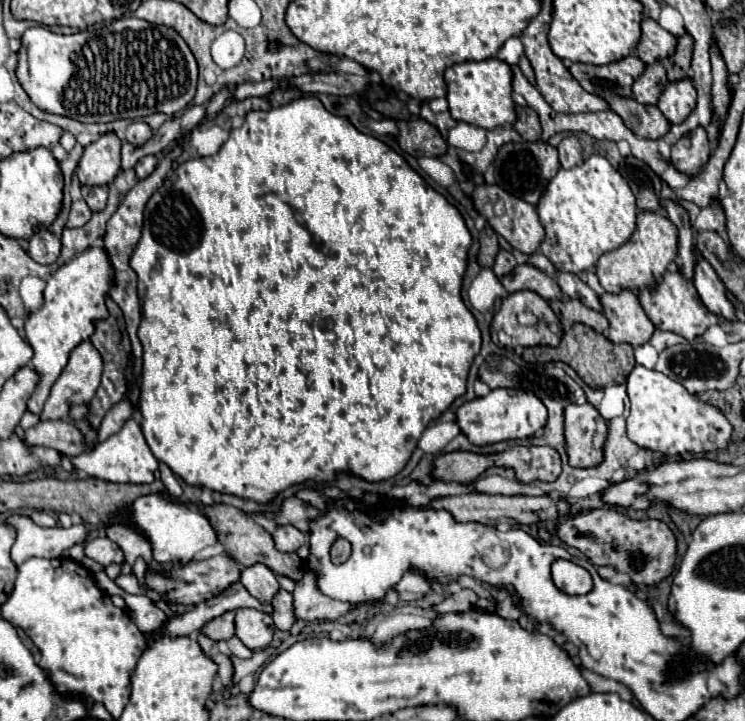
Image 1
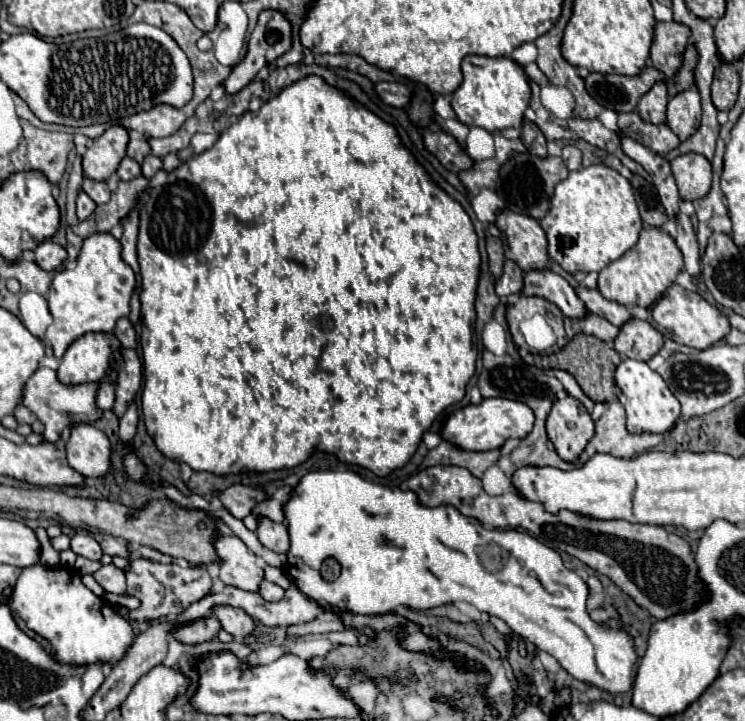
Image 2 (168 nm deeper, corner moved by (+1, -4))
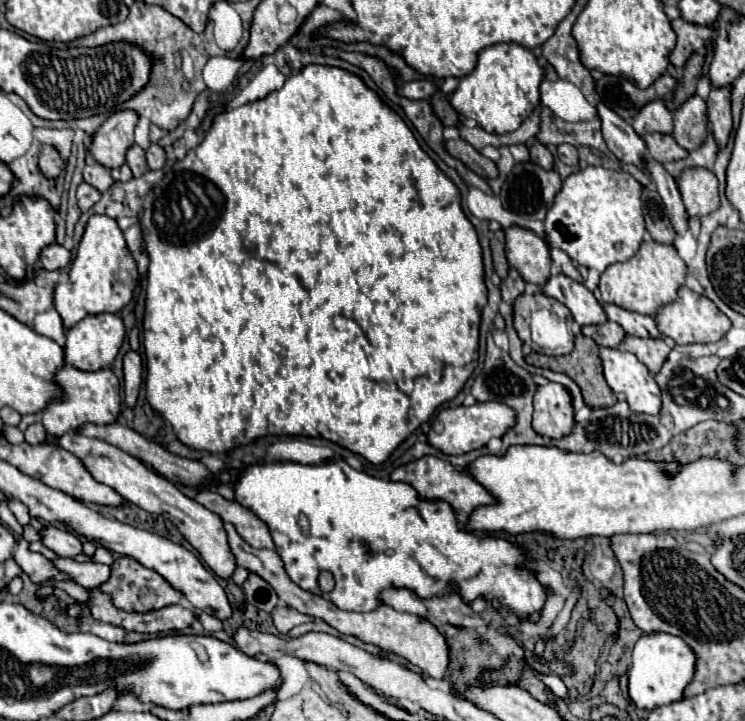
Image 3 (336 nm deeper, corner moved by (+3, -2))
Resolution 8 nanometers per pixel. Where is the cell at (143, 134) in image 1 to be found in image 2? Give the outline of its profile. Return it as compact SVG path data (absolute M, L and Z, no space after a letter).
M130 139L128 157L132 157L138 163L142 163L146 155L150 155L150 145L146 141L140 141L140 139Z

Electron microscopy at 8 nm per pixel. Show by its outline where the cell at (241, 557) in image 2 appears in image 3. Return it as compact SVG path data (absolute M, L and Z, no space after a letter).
M72 431L72 433L66 433L66 435L60 437L60 447L64 447L76 459L80 459L80 463L86 467L86 471L90 471L90 475L96 481L112 487L126 501L138 505L140 509L144 509L148 513L158 513L158 515L166 513L166 517L180 529L180 533L202 555L206 565L218 577L230 579L234 575L234 571L238 569L238 563L236 563L236 557L234 557L234 553L232 553L232 549L228 545L228 535L224 531L224 523L216 513L202 507L194 499L188 499L184 493L180 493L176 489L174 483L170 483L162 475L148 469L142 461L134 459L132 455L124 453L122 449L118 449L118 447L114 447L114 445L102 441L102 439L92 439L92 437L86 437L82 433Z

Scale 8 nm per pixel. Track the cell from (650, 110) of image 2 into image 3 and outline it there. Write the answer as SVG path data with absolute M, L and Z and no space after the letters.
M662 99L648 101L632 121L638 135L646 133L672 133L672 113L666 109Z

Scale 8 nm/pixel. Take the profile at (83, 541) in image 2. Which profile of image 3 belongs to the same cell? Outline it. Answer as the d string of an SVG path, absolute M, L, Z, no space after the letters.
M48 527L42 531L42 543L52 549L54 553L58 553L60 557L76 557L82 555L82 541L78 539L78 535L66 531L66 529L56 529L56 527Z

